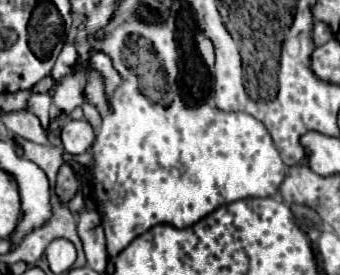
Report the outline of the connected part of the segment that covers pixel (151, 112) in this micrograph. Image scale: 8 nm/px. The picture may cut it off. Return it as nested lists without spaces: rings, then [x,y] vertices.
[[[133,16],[127,24],[109,34],[109,38],[99,40],[95,48],[109,54],[113,58],[113,66],[123,76],[121,86],[107,100],[103,92],[103,78],[95,70],[85,72],[85,100],[93,104],[103,118],[91,152],[95,156],[95,184],[105,190],[109,200],[103,204],[103,226],[107,236],[107,252],[111,258],[115,258],[133,238],[141,236],[155,224],[187,228],[223,204],[253,196],[277,194],[279,184],[285,178],[285,164],[273,146],[269,132],[259,120],[243,112],[221,112],[209,104],[189,108],[177,96],[175,86],[165,76],[177,74],[179,46],[173,30],[169,30],[165,24],[145,24]]]

